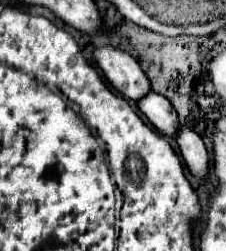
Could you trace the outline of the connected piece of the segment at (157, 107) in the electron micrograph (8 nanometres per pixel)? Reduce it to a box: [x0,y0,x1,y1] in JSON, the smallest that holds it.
[138,90,178,136]

